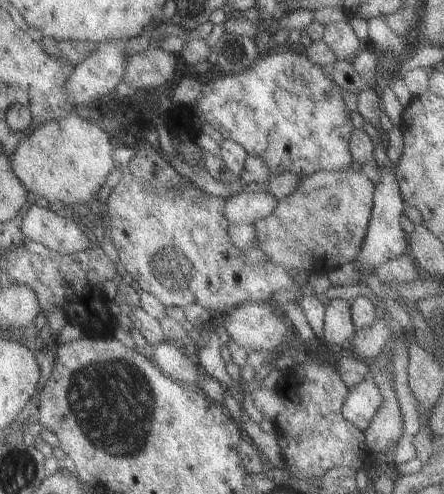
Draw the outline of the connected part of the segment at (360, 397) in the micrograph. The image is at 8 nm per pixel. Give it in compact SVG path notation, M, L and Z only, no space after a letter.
M368 371L357 385L348 388L341 413L344 420L353 424L363 433L368 428L372 417L375 417L382 401L382 395L377 389L370 371Z

